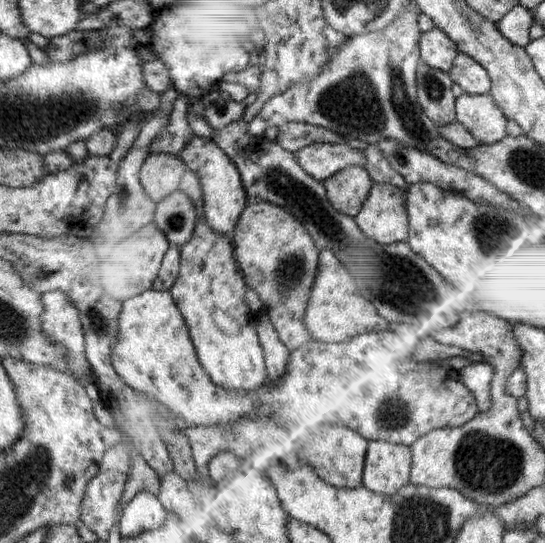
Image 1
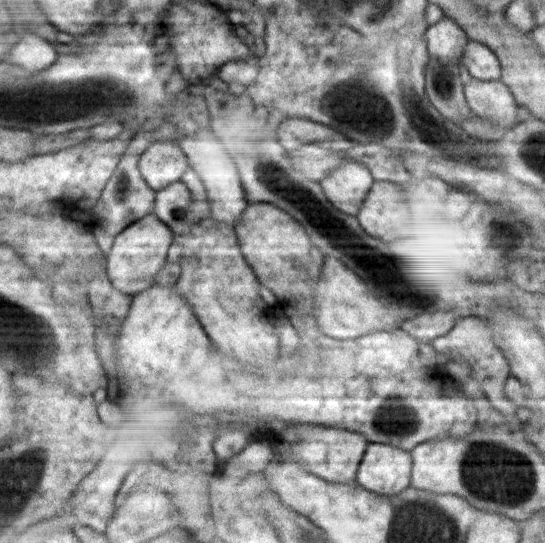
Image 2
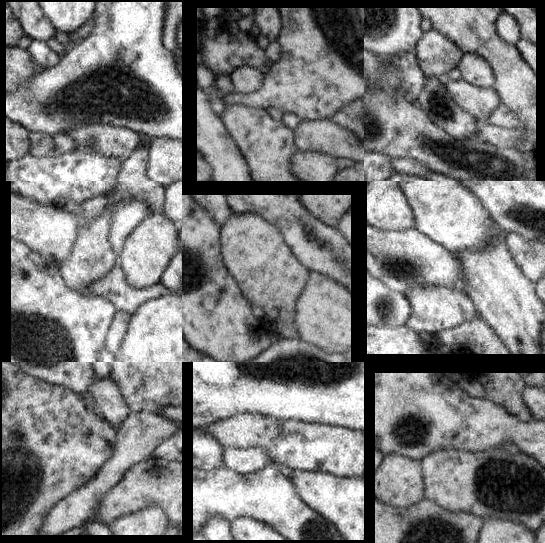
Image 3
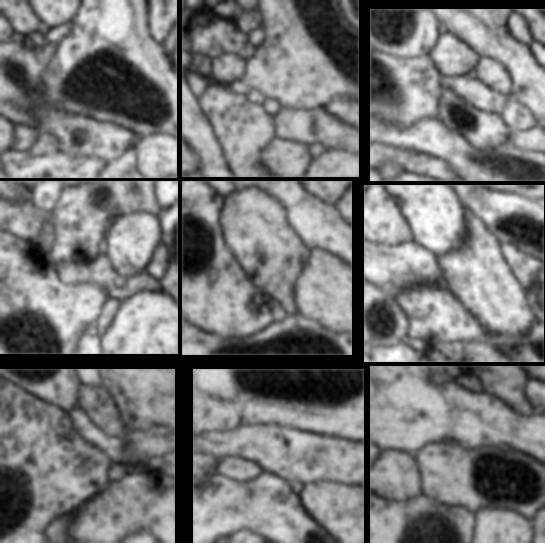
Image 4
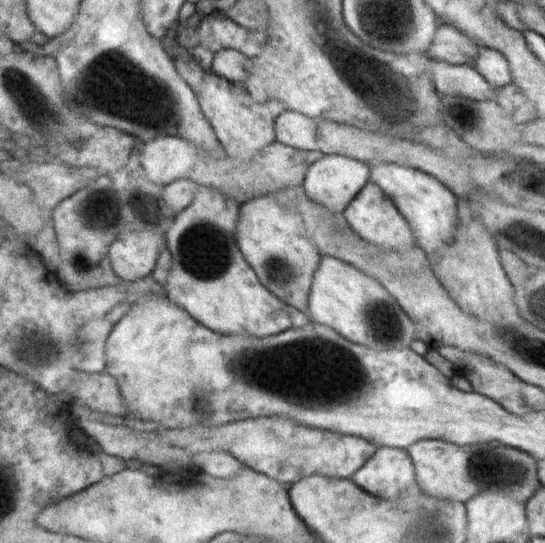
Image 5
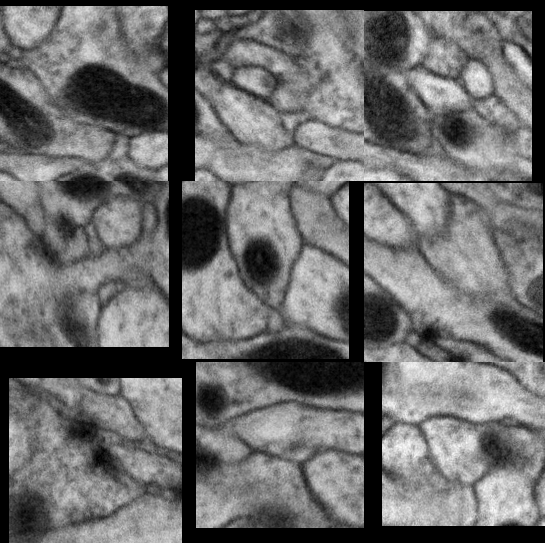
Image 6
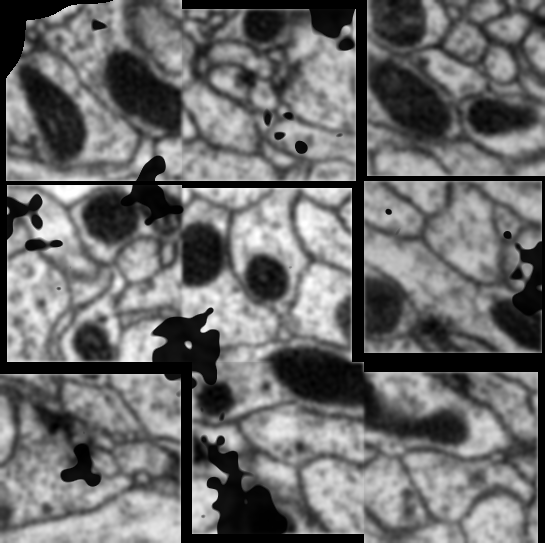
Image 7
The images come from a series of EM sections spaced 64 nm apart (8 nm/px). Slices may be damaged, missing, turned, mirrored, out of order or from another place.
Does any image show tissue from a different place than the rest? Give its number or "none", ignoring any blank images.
none

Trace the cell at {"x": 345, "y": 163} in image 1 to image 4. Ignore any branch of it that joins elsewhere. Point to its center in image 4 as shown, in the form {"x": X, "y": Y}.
{"x": 288, "y": 160}

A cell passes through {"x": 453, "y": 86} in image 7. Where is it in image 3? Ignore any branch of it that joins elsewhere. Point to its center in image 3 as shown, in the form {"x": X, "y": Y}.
{"x": 481, "y": 103}

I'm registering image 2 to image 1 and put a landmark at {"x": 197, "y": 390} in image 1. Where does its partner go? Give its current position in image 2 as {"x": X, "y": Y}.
{"x": 208, "y": 376}

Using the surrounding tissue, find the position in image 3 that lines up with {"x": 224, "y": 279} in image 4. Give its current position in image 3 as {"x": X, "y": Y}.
{"x": 222, "y": 301}

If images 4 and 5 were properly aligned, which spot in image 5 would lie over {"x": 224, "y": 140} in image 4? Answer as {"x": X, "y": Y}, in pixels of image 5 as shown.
{"x": 227, "y": 144}

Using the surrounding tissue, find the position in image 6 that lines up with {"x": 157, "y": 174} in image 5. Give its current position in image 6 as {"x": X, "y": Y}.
{"x": 143, "y": 162}

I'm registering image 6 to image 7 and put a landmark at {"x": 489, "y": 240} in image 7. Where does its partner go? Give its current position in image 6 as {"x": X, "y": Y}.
{"x": 485, "y": 251}

